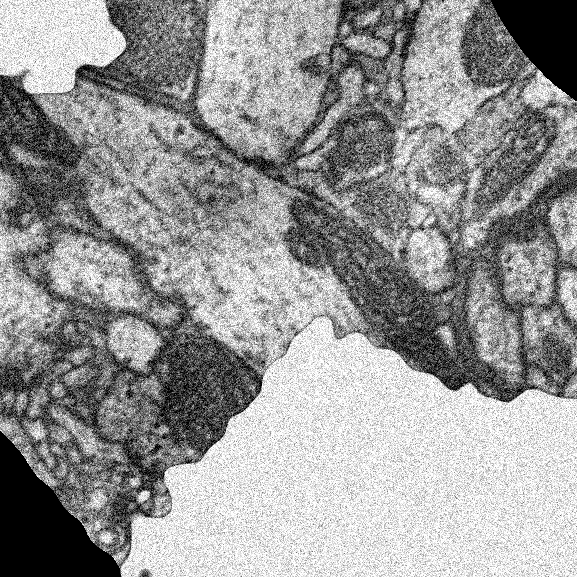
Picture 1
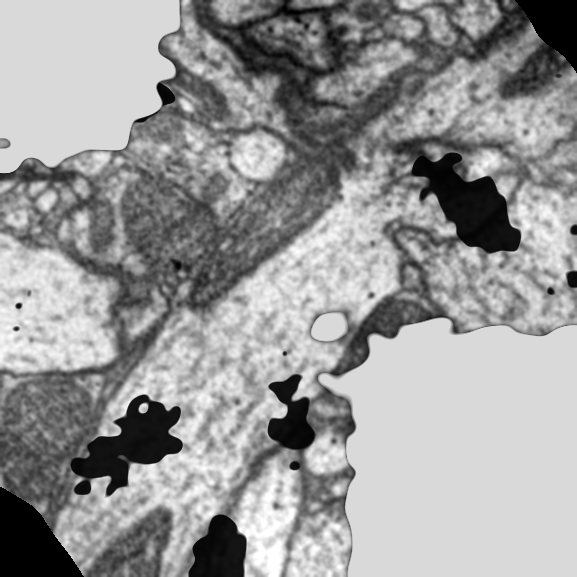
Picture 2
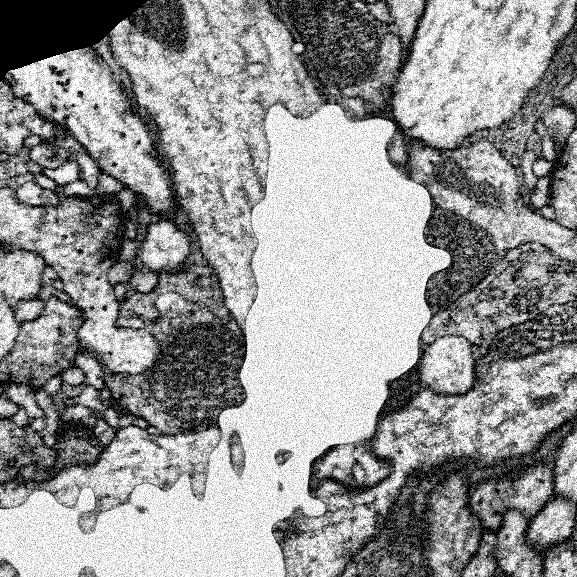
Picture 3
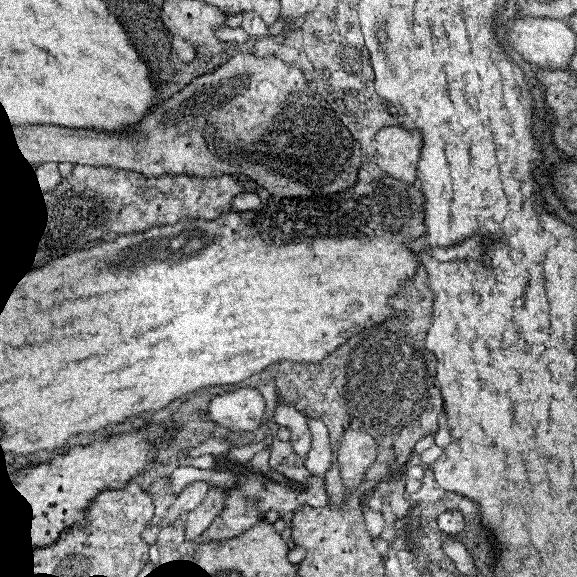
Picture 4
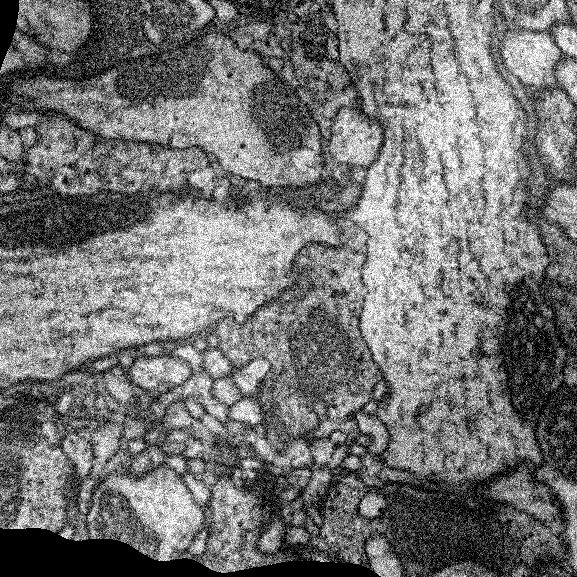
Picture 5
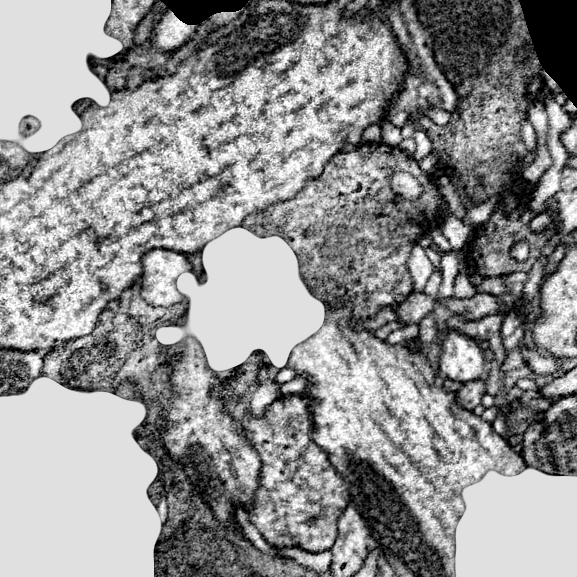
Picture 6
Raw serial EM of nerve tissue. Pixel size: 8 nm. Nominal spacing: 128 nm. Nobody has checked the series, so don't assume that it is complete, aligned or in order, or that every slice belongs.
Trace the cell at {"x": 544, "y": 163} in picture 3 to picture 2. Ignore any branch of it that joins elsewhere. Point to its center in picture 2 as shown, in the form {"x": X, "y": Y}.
{"x": 45, "y": 203}

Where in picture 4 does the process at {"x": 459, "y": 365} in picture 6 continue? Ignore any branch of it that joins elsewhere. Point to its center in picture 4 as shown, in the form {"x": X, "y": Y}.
{"x": 241, "y": 410}

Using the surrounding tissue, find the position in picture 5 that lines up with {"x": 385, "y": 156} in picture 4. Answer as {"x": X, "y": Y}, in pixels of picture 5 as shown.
{"x": 340, "y": 138}

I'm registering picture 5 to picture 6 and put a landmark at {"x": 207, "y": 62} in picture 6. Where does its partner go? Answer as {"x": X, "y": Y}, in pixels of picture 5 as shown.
{"x": 526, "y": 276}

